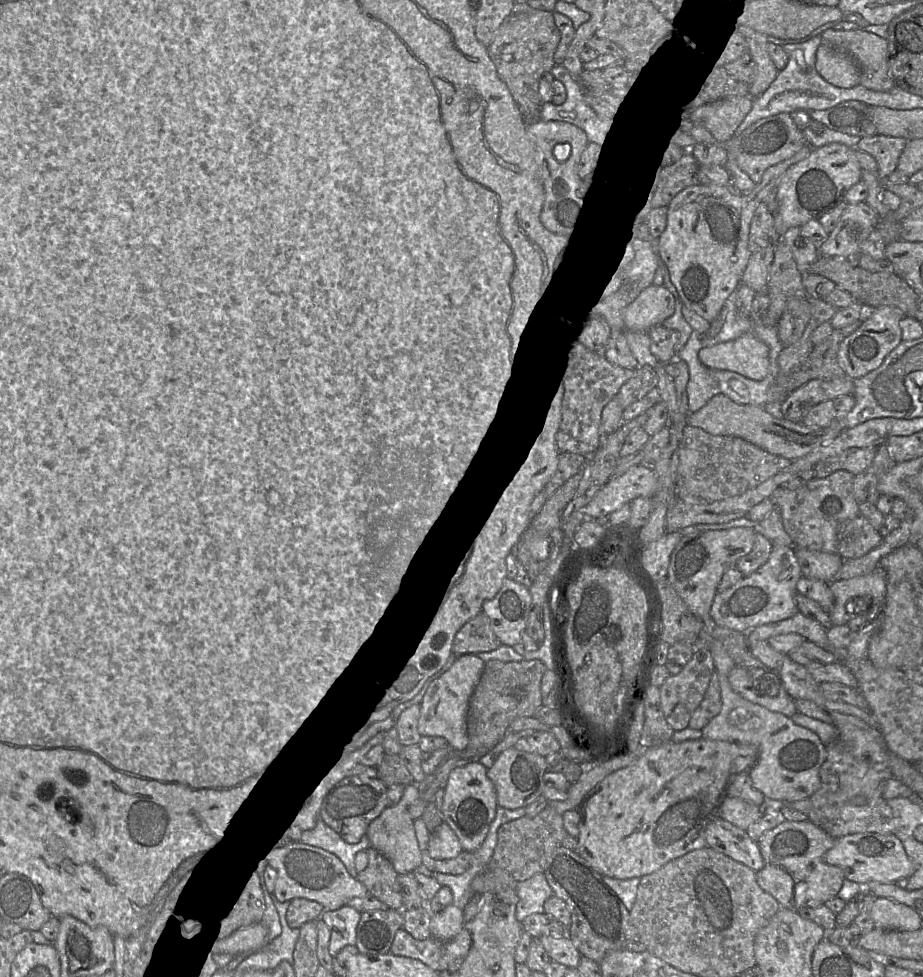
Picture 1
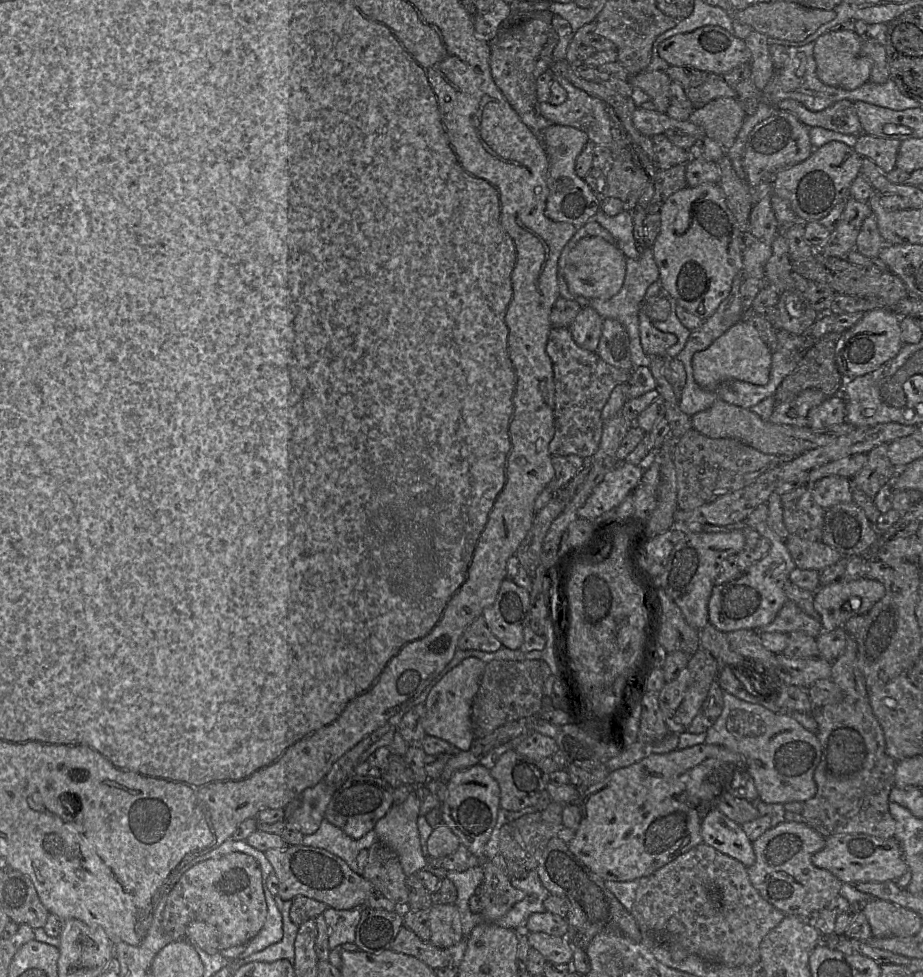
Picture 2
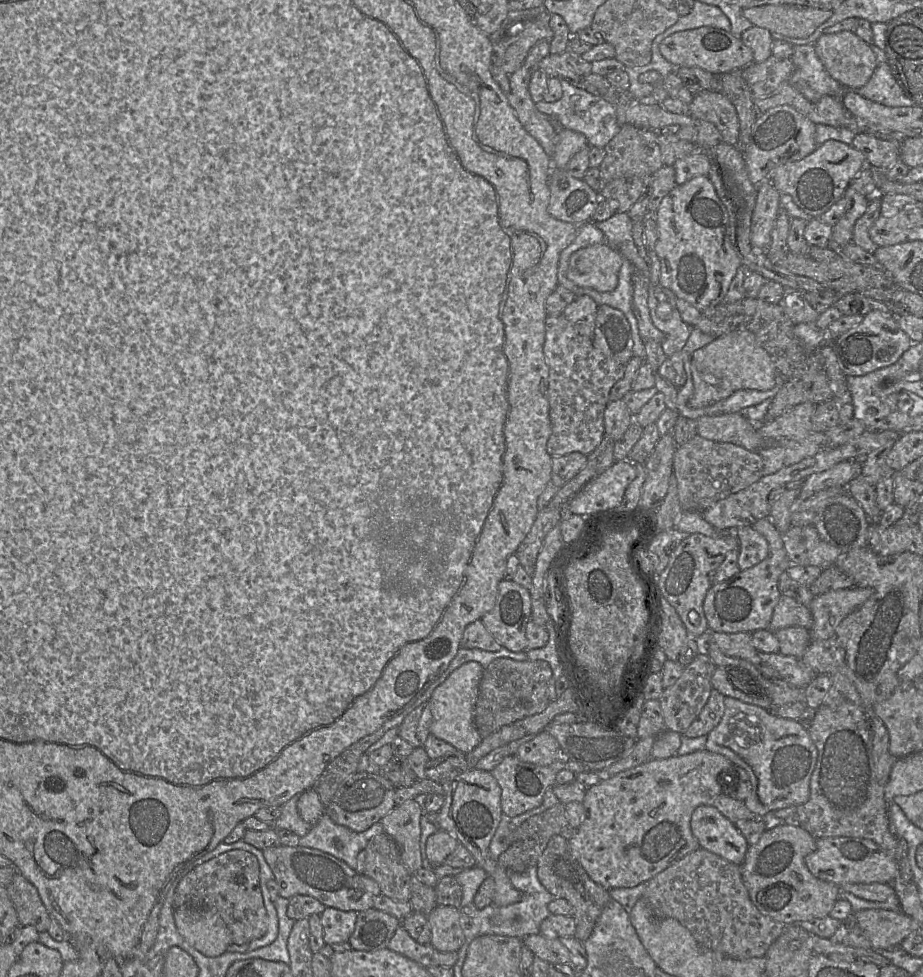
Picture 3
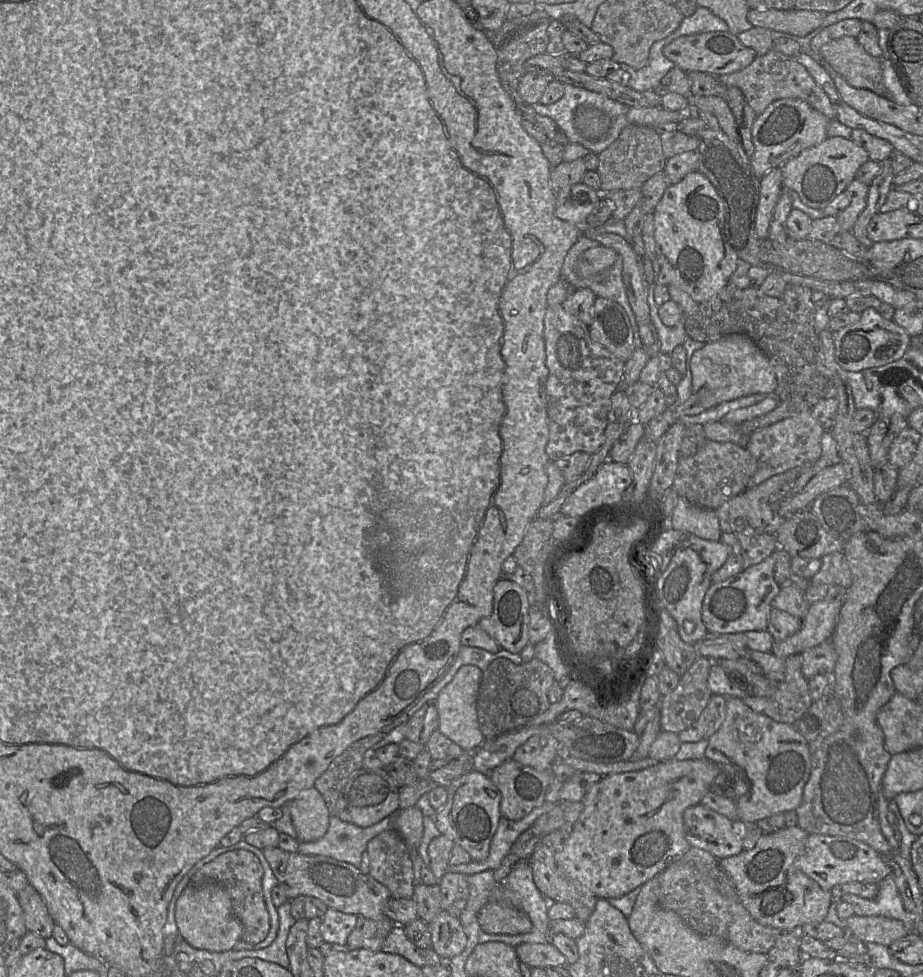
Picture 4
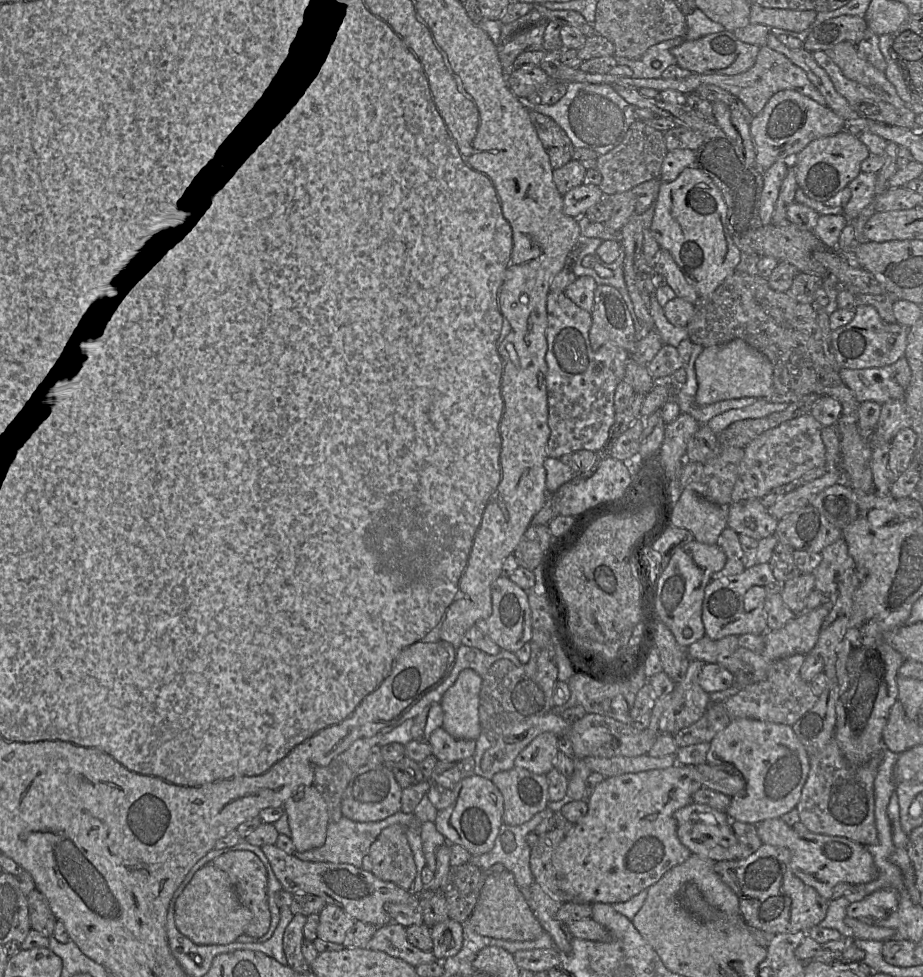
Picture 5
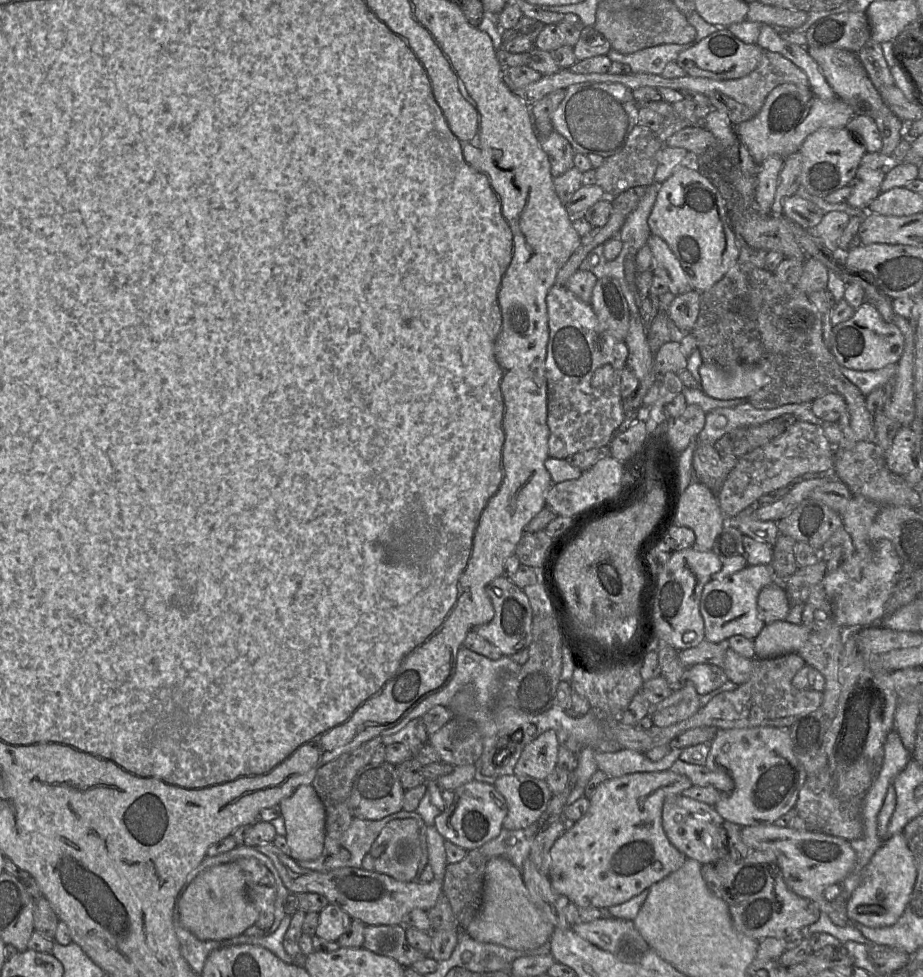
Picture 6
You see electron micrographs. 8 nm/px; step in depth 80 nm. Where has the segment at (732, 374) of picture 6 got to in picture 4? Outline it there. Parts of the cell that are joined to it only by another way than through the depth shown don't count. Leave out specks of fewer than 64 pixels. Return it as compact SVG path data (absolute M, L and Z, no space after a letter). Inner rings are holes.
M731 334L696 350L690 361L692 393L683 404L674 403L662 413L669 425L682 415L697 415L723 402L752 394L774 394L775 371L759 347L744 334Z

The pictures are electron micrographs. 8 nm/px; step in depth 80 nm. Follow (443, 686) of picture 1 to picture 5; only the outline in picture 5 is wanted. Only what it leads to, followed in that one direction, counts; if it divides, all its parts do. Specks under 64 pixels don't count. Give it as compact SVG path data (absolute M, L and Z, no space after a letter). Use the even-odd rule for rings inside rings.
M464 669L440 701L443 710L442 728L456 739L477 740L480 735L479 703L482 681L474 670Z

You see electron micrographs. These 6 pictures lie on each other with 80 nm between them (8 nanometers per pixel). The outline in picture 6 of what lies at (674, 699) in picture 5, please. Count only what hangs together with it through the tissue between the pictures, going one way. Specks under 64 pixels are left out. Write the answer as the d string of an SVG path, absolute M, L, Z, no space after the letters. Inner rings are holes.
M686 680L681 690L682 699L678 703L650 715L655 726L667 727L686 720L702 707L699 701L700 695L691 681Z

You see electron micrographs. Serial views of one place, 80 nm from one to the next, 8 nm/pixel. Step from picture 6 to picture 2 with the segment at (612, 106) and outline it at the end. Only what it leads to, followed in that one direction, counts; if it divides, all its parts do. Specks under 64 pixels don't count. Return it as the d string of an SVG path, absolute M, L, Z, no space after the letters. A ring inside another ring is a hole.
M555 76L567 91L567 99L560 105L540 103L542 115L552 122L572 126L587 133L596 145L613 145L612 122L606 104L587 92L573 86L567 79Z

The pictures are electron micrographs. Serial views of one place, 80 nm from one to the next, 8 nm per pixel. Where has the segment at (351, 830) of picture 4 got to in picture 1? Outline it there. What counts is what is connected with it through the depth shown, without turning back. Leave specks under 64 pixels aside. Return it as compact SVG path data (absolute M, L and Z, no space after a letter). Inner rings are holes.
M320 815L314 830L308 834L301 835L299 844L318 847L334 854L354 878L357 878L354 862L356 853L360 850L366 851L370 847L370 841L366 834L356 844L345 842L337 832L322 821Z

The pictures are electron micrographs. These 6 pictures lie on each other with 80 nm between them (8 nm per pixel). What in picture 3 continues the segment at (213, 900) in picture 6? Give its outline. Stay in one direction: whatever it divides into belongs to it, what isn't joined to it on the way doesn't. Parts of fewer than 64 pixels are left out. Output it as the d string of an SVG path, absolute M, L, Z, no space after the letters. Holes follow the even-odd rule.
M179 907L173 913L179 933L205 956L222 955L232 944L231 932L216 912L203 908Z

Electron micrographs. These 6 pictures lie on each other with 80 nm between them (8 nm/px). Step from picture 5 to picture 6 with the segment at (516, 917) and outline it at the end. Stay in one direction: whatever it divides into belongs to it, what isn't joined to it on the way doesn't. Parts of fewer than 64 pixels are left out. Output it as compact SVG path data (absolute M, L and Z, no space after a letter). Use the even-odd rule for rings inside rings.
M490 858L484 874L480 909L466 929L469 936L481 943L496 944L513 950L532 950L548 942L554 931L553 924L533 904L521 870L506 858Z

